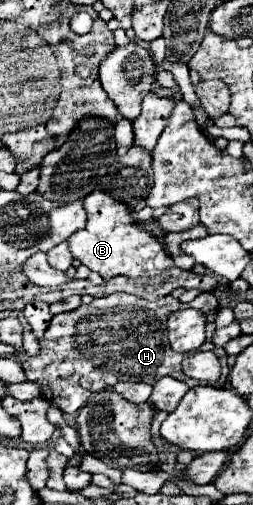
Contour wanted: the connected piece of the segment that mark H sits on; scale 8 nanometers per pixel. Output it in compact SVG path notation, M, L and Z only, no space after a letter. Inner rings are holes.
M128 293L106 295L88 305L80 305L74 311L54 315L50 329L46 329L46 335L40 339L40 353L32 357L20 349L16 359L22 363L28 381L40 383L42 397L62 409L62 413L76 413L86 405L92 393L110 389L120 381L154 385L158 379L170 375L184 381L188 387L196 387L196 381L186 377L180 369L184 355L172 351L166 335L168 315L186 307L214 313L218 309L218 299L214 295L198 295L192 303L184 305L172 295L152 303ZM82 377L92 381L90 389L80 387Z

